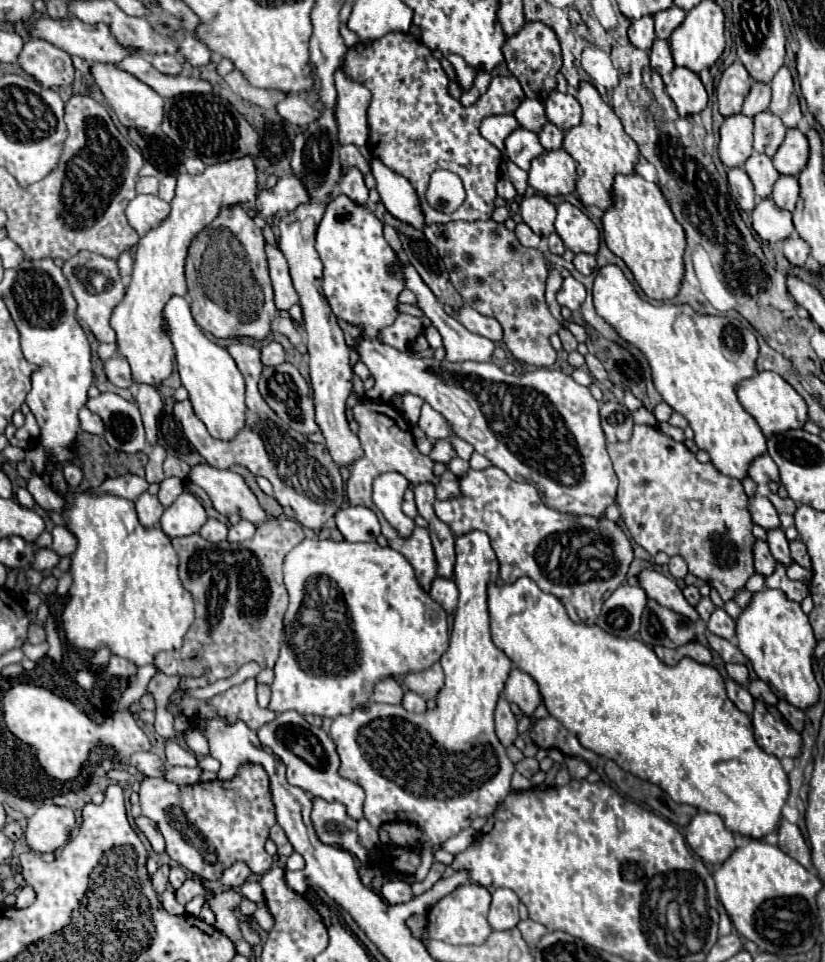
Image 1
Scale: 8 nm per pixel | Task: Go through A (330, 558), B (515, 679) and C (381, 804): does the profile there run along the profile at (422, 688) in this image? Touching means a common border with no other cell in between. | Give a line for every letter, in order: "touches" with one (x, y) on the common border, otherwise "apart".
A: touches (419, 671)
B: apart
C: touches (443, 679)

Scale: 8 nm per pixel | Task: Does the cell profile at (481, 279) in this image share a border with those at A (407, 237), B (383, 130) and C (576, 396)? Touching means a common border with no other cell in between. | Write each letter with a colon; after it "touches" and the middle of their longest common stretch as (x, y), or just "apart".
A: touches (444, 266)
B: touches (457, 220)
C: touches (539, 367)

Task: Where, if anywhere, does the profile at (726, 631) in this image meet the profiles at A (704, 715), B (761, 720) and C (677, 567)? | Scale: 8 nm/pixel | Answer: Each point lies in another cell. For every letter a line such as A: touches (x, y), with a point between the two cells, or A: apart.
A: apart
B: apart
C: apart

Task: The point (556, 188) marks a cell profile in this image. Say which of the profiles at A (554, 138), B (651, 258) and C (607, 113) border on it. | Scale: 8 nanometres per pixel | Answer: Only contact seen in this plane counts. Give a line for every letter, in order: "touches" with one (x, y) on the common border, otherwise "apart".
A: touches (553, 150)
B: apart
C: touches (576, 167)

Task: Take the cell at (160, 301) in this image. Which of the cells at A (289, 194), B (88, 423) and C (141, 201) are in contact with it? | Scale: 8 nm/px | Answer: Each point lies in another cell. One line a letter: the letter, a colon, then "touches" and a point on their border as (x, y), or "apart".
A: touches (258, 201)
B: apart
C: touches (160, 223)

